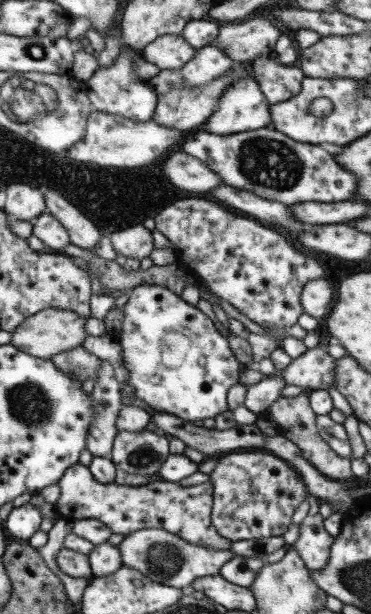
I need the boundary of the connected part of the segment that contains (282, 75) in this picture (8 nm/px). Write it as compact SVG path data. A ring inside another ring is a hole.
M260 55L254 59L252 71L252 80L257 84L268 104L290 99L300 91L304 79L304 74L298 65L286 61L277 65L268 59L267 55Z

